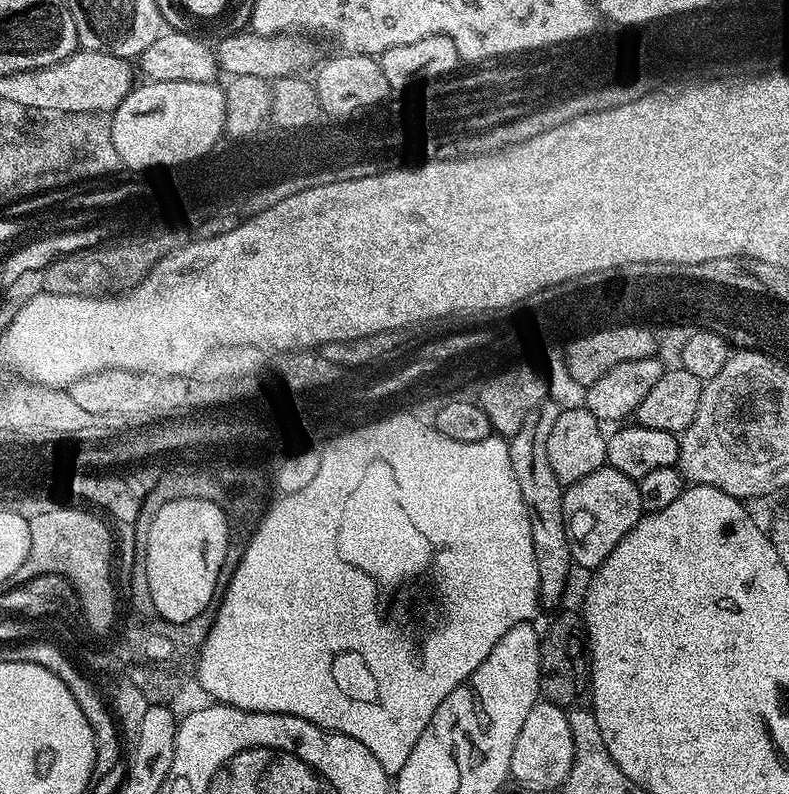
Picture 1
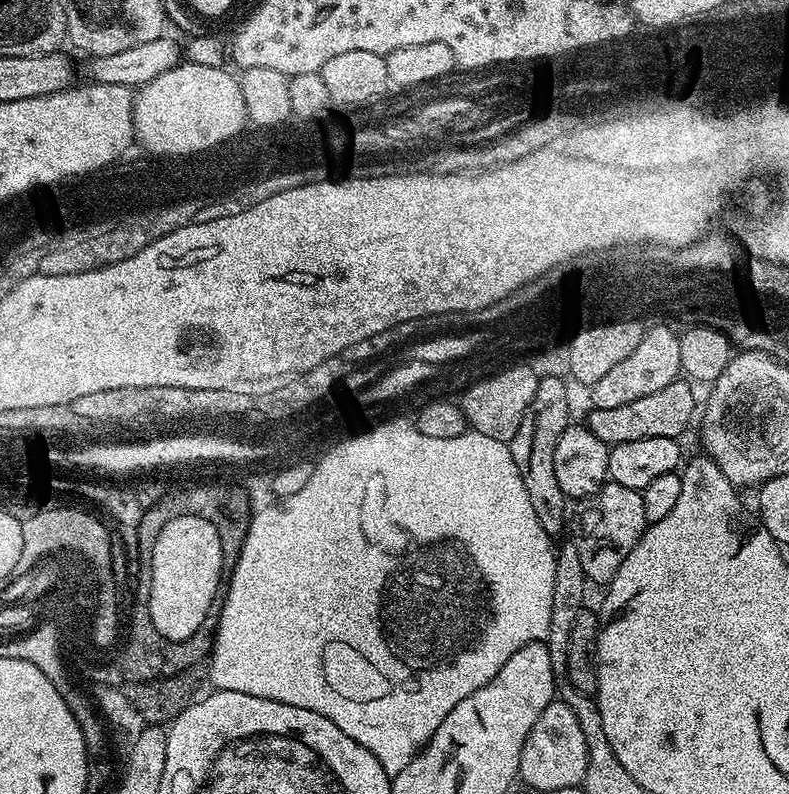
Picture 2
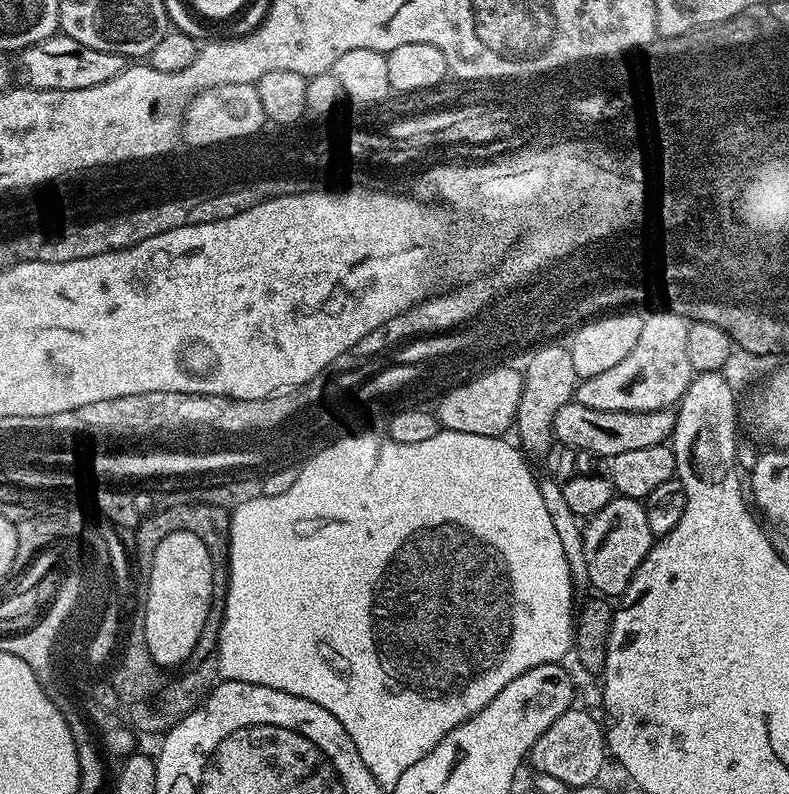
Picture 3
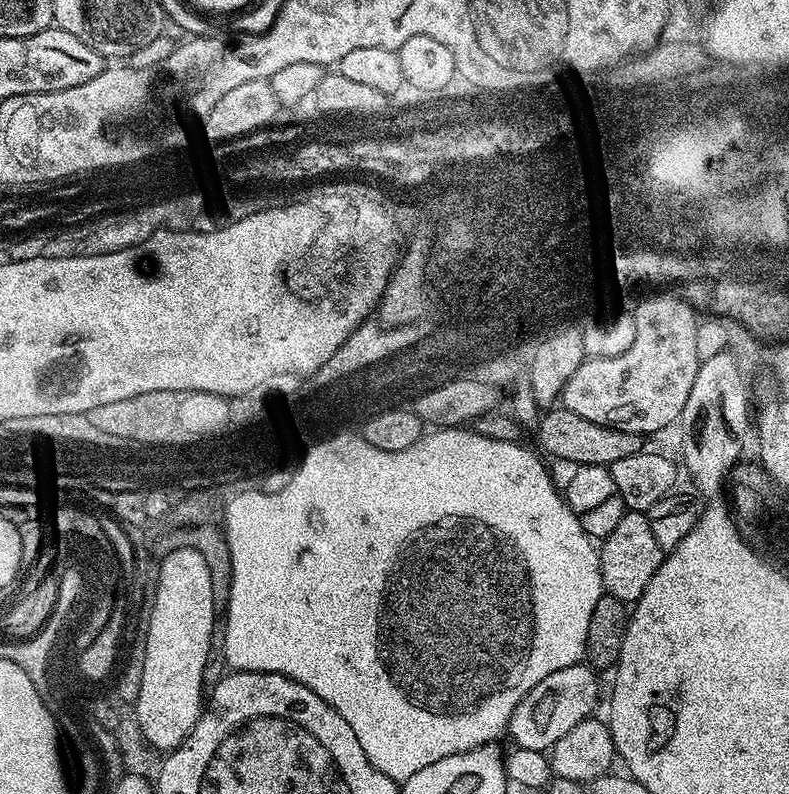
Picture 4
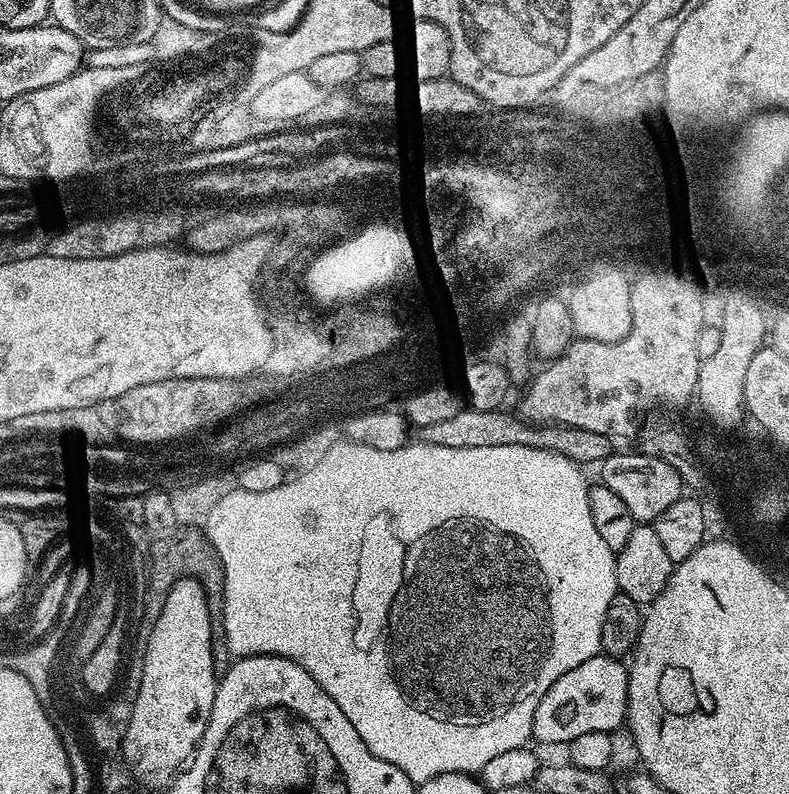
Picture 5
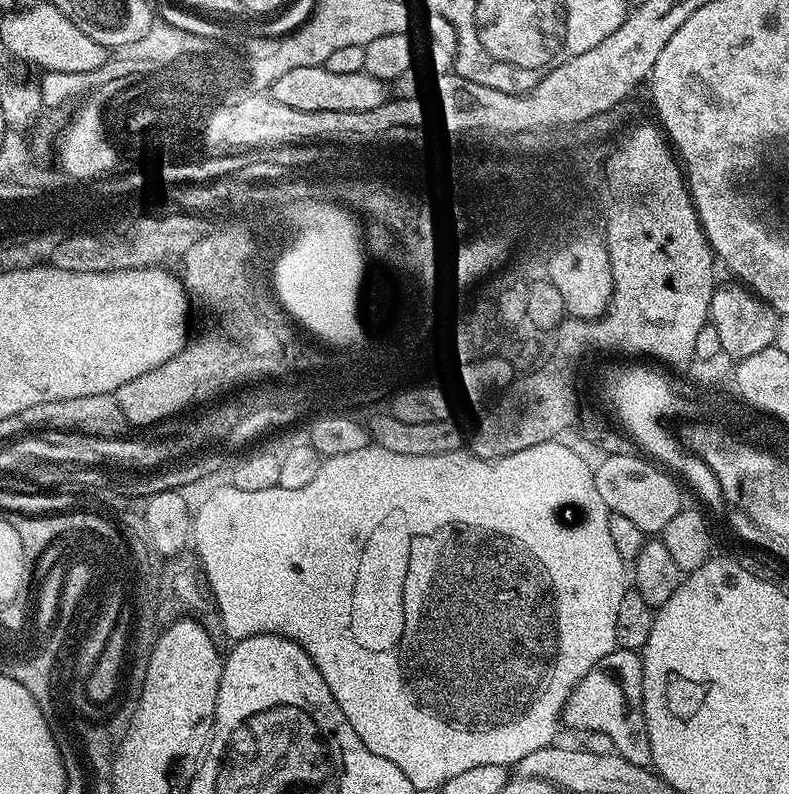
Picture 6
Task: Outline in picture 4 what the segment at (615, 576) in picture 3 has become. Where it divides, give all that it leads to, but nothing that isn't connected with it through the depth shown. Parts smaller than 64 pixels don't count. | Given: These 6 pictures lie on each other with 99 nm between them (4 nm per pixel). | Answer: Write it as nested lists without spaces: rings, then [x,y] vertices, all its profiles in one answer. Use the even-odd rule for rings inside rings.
[[[625,511],[618,526],[614,526],[614,530],[610,530],[610,534],[603,537],[598,551],[605,593],[625,602],[640,600],[662,559],[660,547],[654,538],[654,530],[650,530],[647,515],[642,512]]]

